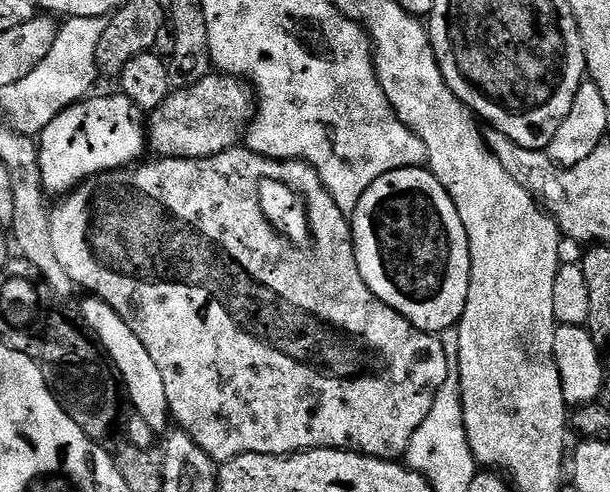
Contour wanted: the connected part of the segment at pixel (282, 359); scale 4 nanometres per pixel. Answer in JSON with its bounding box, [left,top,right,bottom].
[49,147,451,463]

